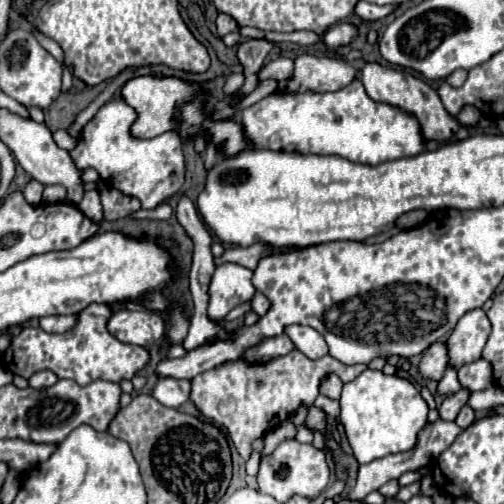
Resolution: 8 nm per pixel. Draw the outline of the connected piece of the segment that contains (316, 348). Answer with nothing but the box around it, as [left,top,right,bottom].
[285,324,329,360]

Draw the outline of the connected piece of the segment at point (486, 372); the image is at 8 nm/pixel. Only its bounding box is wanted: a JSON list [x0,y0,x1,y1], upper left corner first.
[457,358,493,390]

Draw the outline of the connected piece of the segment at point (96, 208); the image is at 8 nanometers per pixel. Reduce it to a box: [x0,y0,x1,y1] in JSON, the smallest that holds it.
[78,190,104,222]

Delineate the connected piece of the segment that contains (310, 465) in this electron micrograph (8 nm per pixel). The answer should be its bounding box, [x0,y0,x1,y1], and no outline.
[257,440,329,502]

